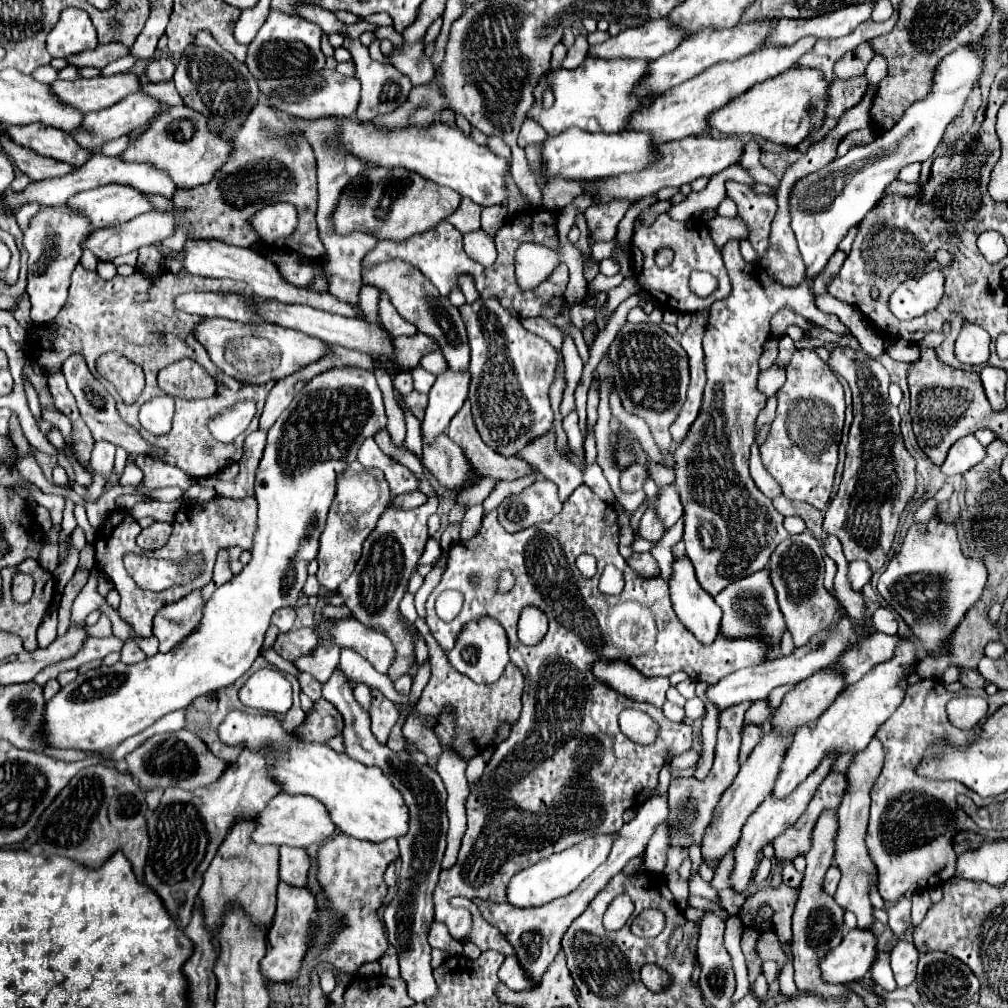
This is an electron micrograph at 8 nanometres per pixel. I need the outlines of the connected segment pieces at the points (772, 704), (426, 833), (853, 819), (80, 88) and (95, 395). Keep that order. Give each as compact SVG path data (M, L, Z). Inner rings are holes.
M782 685L782 687L776 687L770 695L768 695L768 709L770 711L776 711L776 707L780 705L780 701L782 701L782 697L790 691L792 687L790 685Z
M336 667L332 677L322 685L322 697L342 713L344 717L344 747L346 755L364 763L364 765L376 765L380 767L390 781L394 781L394 787L402 793L408 809L410 809L410 829L400 845L400 861L402 869L398 875L398 891L390 903L384 905L382 921L384 929L388 933L388 943L396 947L396 953L400 957L400 977L408 983L408 995L416 1003L434 996L436 993L436 981L432 977L430 967L430 945L428 945L428 931L434 923L434 901L432 893L438 883L440 863L446 849L446 831L448 831L448 817L446 817L446 787L442 783L442 777L430 769L428 765L414 765L412 755L406 751L394 753L386 745L378 743L376 737L370 731L370 717L368 713L356 703L352 685L346 679L346 675Z
M874 737L870 745L856 755L852 765L848 767L848 791L842 799L842 805L838 809L838 835L836 835L836 851L834 851L834 865L842 871L842 879L838 885L838 891L834 893L834 899L838 905L842 905L846 911L852 911L858 919L858 927L870 927L872 917L872 905L868 899L868 883L872 877L876 877L876 867L868 855L864 837L868 827L868 807L870 807L870 789L882 769L882 745Z
M116 73L112 77L54 81L50 85L62 101L74 105L82 113L100 111L116 105L130 93L142 91L142 81L134 73Z
M70 355L64 361L64 365L62 365L62 373L64 373L66 381L68 381L68 389L76 397L76 403L78 403L82 419L86 421L86 425L90 427L90 431L94 435L94 441L108 441L108 443L114 443L114 445L122 447L126 453L146 455L146 457L150 457L154 461L164 461L164 457L166 457L164 449L158 449L158 447L150 445L146 439L142 439L142 435L138 433L138 429L134 429L132 425L128 425L126 421L120 419L120 415L118 415L118 411L114 407L114 397L90 373L90 369L88 369L88 365L86 365L86 361L84 361L82 355Z

